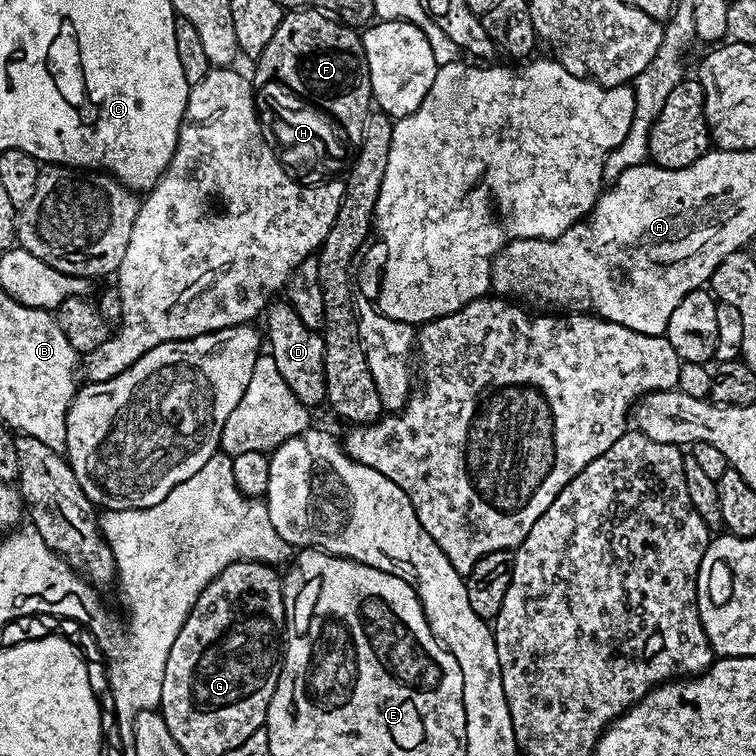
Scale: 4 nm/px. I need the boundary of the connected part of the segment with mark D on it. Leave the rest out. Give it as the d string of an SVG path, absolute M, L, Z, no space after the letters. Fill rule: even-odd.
M273 302L266 309L268 332L266 328L266 348L274 358L278 371L282 374L295 398L309 410L315 404L325 403L328 391L324 381L324 338L317 329L308 328L287 302Z

